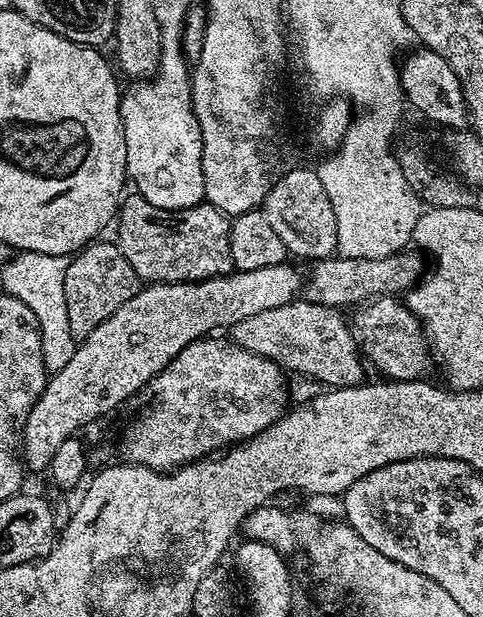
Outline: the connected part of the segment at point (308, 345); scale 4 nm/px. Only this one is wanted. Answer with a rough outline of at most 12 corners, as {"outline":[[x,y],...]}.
{"outline":[[295,300],[232,340],[330,388],[363,381],[341,309]]}

